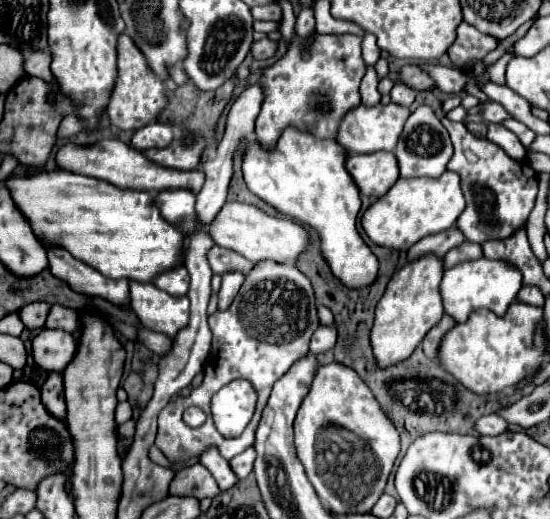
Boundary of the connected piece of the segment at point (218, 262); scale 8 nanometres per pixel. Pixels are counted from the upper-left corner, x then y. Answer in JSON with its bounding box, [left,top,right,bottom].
[208,246,256,276]

